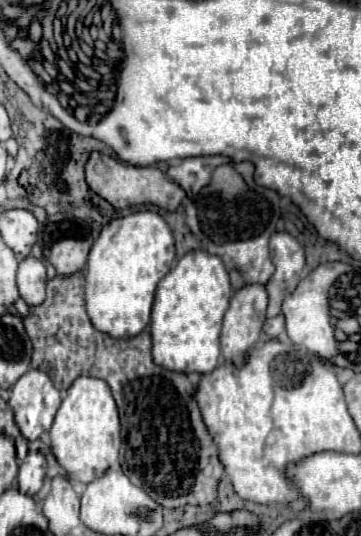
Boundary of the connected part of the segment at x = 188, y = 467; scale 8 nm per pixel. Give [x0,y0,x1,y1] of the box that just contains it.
[24,271,224,509]

